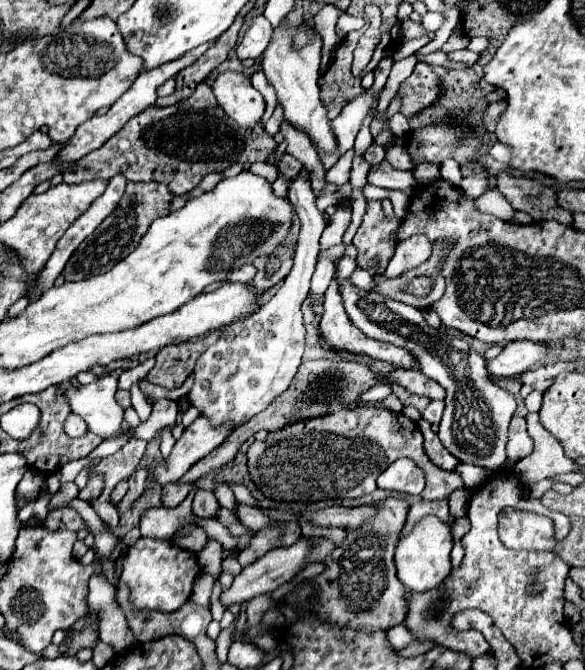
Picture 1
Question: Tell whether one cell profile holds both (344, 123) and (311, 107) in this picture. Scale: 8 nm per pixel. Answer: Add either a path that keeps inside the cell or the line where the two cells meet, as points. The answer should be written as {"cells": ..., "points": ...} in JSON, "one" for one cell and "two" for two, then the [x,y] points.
{"cells":"two","points":[[318,151],[329,153],[334,152],[337,149],[337,139],[335,138],[335,135],[333,134],[331,127],[329,126],[330,119]]}

